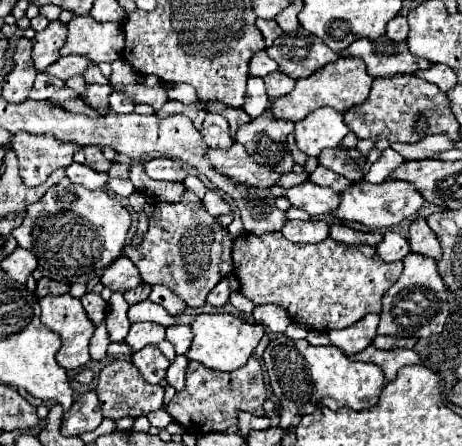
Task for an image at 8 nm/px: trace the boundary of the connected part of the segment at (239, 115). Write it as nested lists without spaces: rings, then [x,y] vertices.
[[[210,102],[208,104],[208,110],[210,112],[216,112],[216,114],[222,114],[228,122],[230,122],[230,132],[232,136],[236,136],[236,130],[242,126],[242,124],[248,124],[252,118],[242,110],[242,108],[230,108],[230,106],[224,106],[220,102]]]

